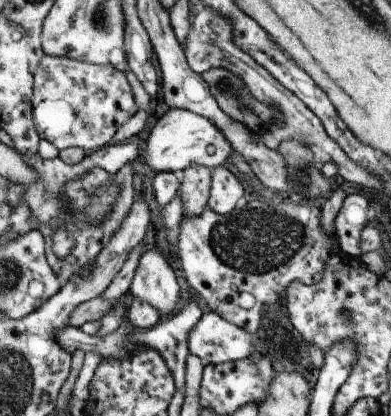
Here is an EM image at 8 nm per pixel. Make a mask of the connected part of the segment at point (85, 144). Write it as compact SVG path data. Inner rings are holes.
M48 55L36 68L31 104L36 131L59 151L74 146L93 152L107 146L120 127L139 110L123 71L110 64L89 64Z

